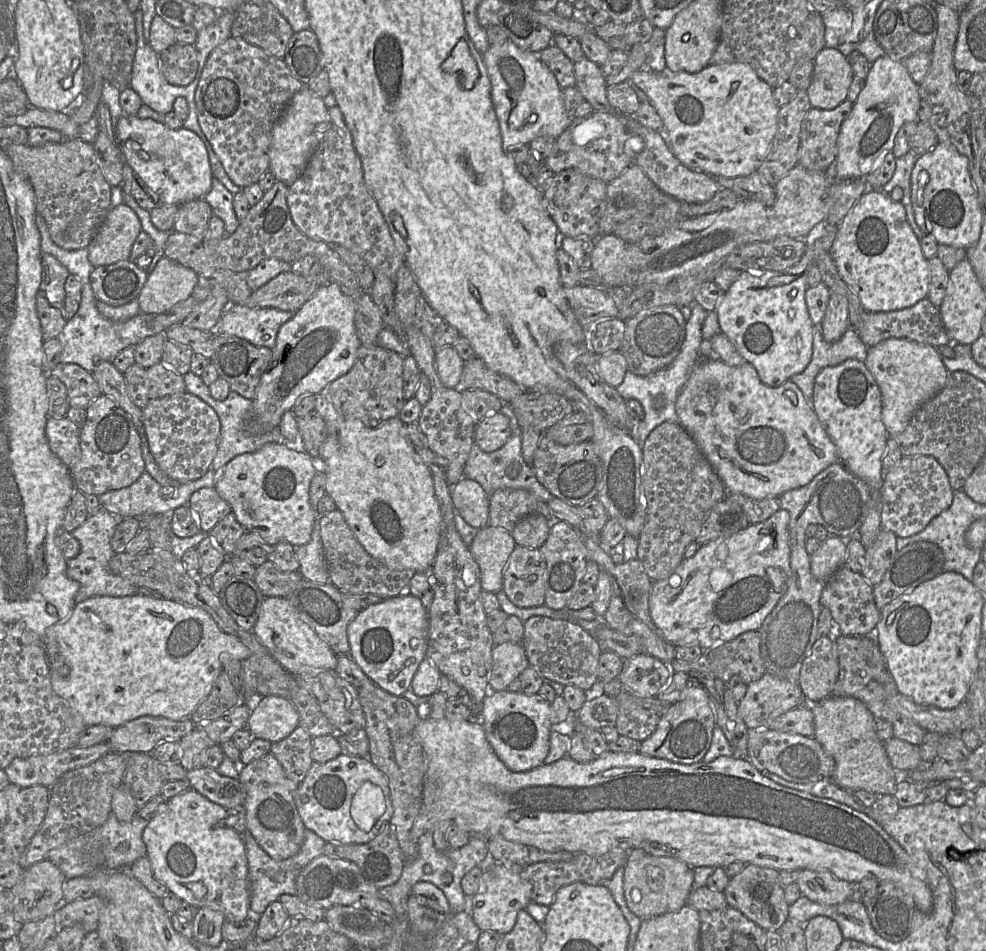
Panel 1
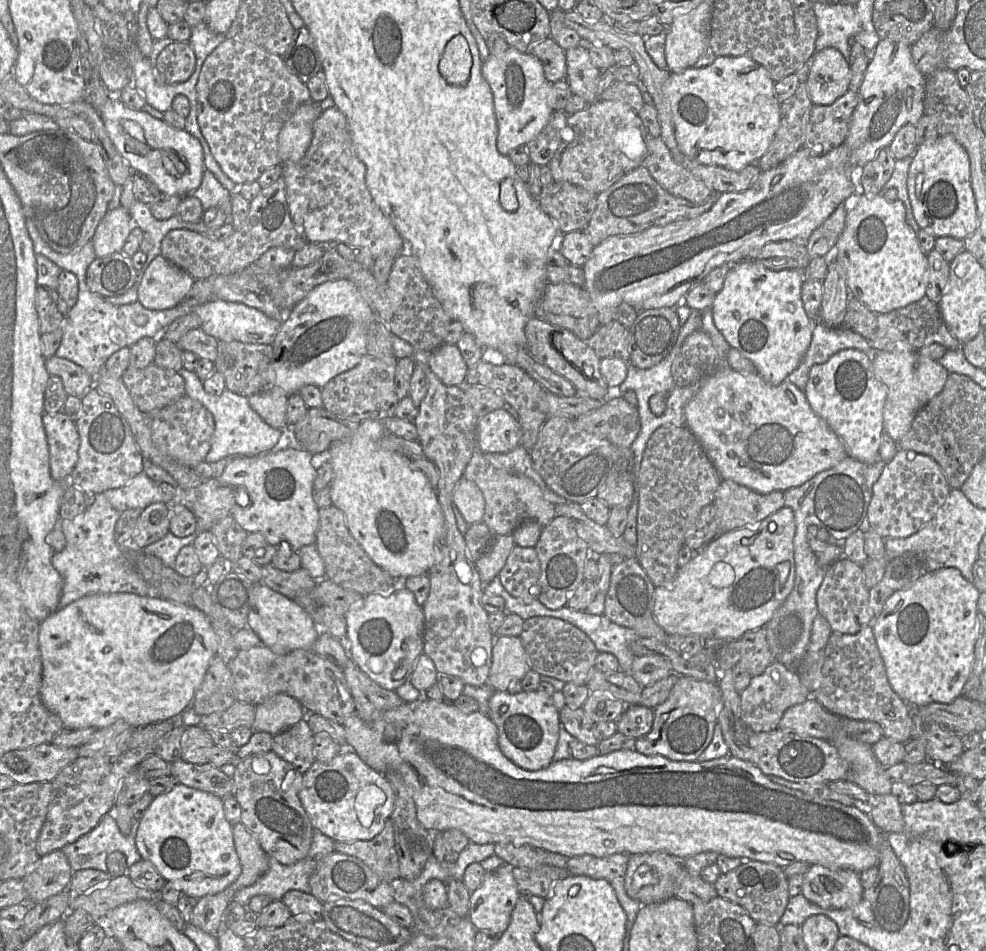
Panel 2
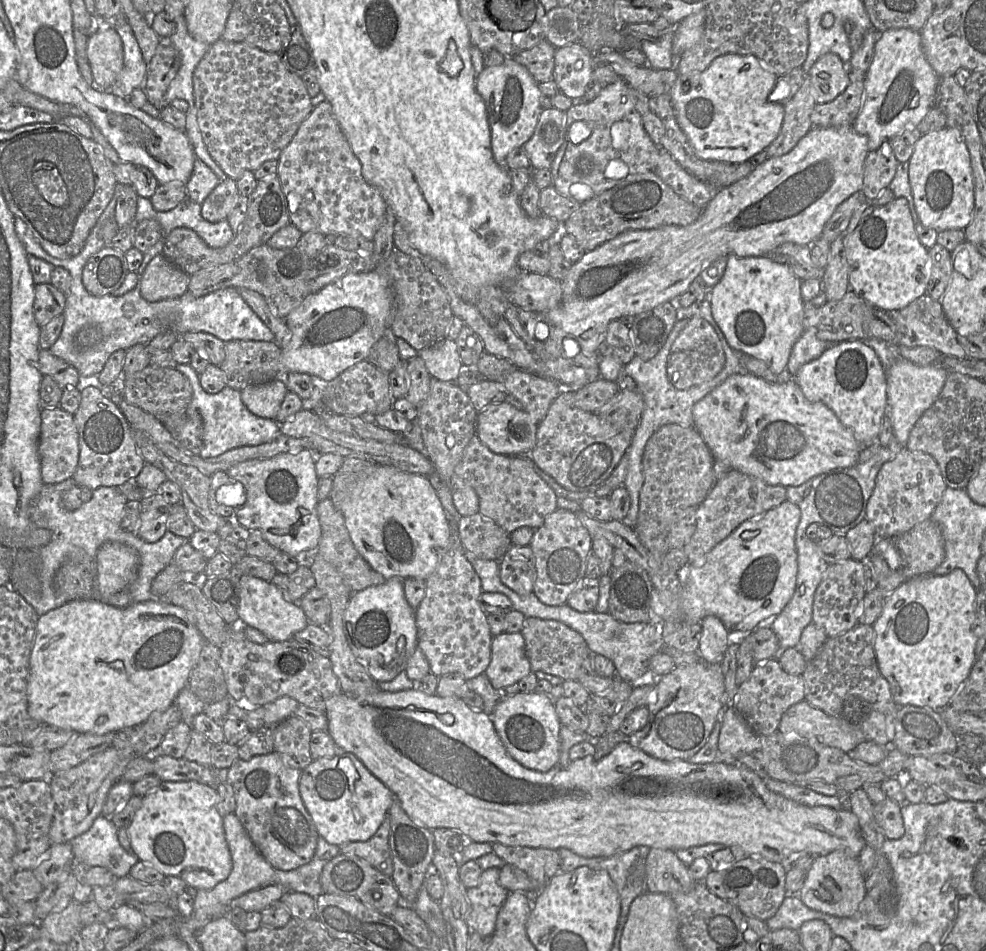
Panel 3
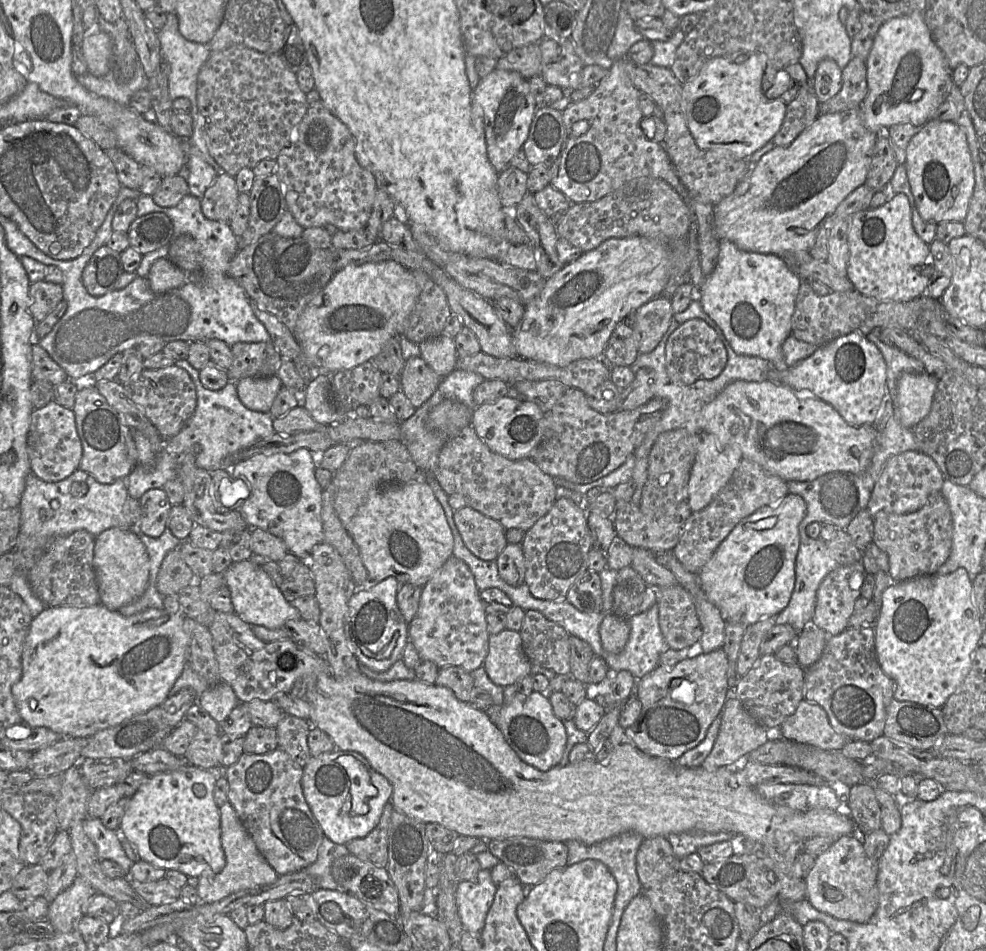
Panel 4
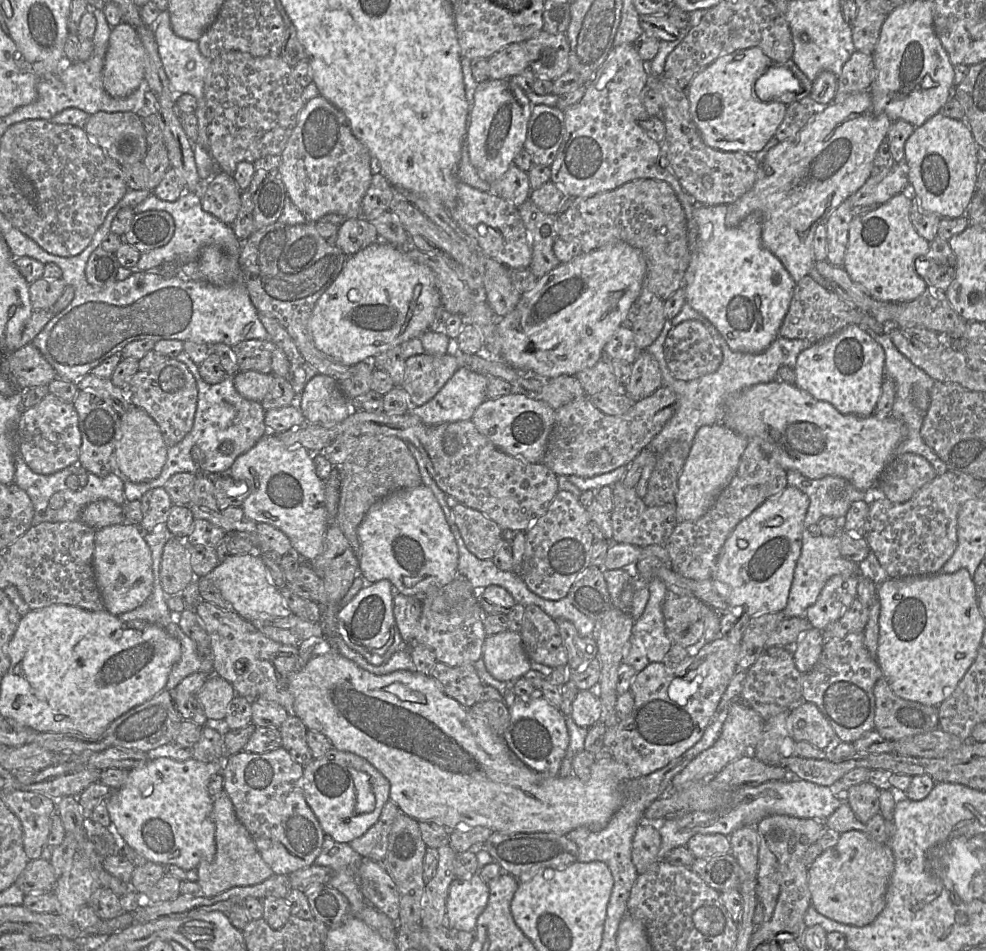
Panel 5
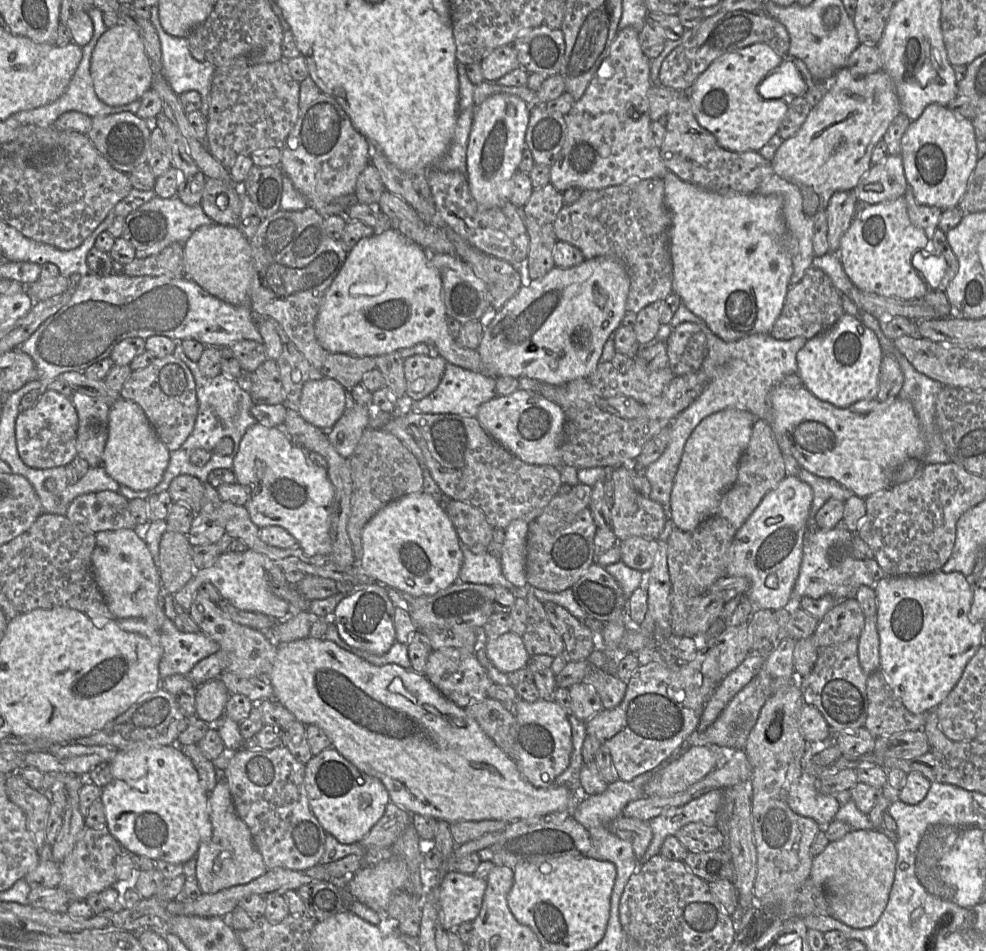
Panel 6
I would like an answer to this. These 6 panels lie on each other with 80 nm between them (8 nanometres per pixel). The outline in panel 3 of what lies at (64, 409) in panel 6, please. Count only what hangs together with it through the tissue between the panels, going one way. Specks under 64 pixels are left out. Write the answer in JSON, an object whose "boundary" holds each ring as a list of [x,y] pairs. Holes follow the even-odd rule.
{"boundary":[[[61,407],[41,410],[38,454],[41,462],[41,477],[45,484],[61,483],[73,476],[79,462],[79,434],[72,414]]]}

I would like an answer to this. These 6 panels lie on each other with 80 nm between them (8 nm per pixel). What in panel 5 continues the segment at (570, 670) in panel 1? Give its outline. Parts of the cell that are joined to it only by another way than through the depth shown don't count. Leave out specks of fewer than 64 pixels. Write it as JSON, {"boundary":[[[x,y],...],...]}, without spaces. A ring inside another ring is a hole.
{"boundary":[[[532,604],[525,607],[519,633],[531,662],[551,668],[568,664],[566,648],[556,622],[538,606]]]}

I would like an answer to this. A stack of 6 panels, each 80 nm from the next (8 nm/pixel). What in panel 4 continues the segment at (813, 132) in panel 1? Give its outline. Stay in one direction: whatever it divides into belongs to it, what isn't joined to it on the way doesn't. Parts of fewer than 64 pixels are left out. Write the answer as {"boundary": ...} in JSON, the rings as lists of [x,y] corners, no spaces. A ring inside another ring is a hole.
{"boundary":[[[852,57],[842,70],[840,91],[825,103],[819,104],[819,115],[860,109],[867,95],[866,61]]]}

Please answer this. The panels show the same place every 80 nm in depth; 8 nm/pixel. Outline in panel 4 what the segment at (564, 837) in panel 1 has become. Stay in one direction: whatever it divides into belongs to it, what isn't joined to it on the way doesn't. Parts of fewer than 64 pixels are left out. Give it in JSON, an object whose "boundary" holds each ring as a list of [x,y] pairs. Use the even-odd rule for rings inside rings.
{"boundary":[[[329,666],[329,671],[321,672],[318,675],[315,687],[306,691],[305,700],[310,706],[310,717],[308,721],[312,727],[316,727],[325,732],[332,739],[335,748],[343,751],[355,751],[361,754],[375,771],[389,780],[393,787],[391,803],[395,809],[413,820],[423,824],[437,823],[455,831],[458,835],[472,836],[481,840],[506,839],[512,837],[529,837],[565,843],[568,840],[578,840],[584,844],[592,845],[625,832],[635,832],[645,839],[656,836],[663,836],[667,839],[667,836],[670,834],[679,834],[688,831],[704,831],[708,833],[724,832],[733,836],[741,836],[743,839],[755,843],[760,847],[768,833],[773,833],[775,831],[792,833],[803,841],[811,839],[814,836],[829,837],[833,841],[836,841],[842,836],[856,833],[855,823],[846,812],[836,812],[830,809],[814,809],[801,812],[787,806],[778,806],[769,803],[757,793],[755,787],[743,784],[738,780],[736,769],[738,769],[740,763],[737,763],[734,767],[720,767],[716,770],[707,770],[703,767],[685,768],[676,764],[675,761],[646,755],[632,744],[624,733],[624,728],[620,725],[614,728],[609,737],[609,740],[614,746],[613,750],[602,761],[598,761],[596,758],[584,759],[579,762],[569,763],[565,767],[558,765],[548,771],[541,771],[520,759],[485,711],[474,707],[470,703],[460,701],[454,695],[453,691],[447,687],[442,687],[437,684],[427,684],[420,680],[380,682],[368,678],[363,673],[360,673],[358,676],[335,678]]]}

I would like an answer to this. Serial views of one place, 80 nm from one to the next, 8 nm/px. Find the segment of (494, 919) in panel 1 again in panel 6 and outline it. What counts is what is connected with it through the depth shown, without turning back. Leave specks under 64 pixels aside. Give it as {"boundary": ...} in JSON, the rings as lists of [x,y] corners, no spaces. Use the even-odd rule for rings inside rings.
{"boundary":[[[453,870],[440,883],[440,922],[447,931],[464,922],[473,922],[480,912],[486,881],[473,874]]]}

